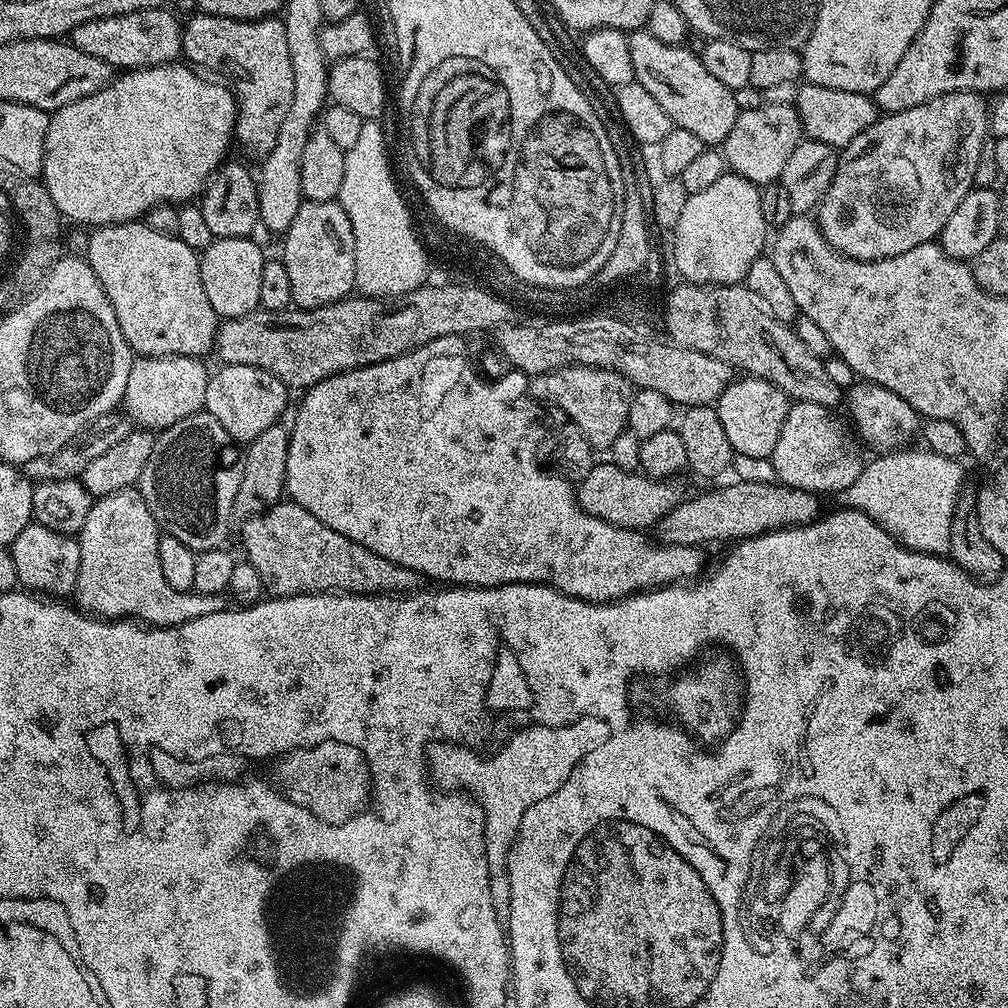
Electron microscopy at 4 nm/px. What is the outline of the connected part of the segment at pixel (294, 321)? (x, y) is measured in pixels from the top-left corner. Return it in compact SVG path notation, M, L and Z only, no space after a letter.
M428 282L415 288L413 292L406 293L395 302L389 302L384 298L365 298L356 294L351 298L340 300L337 304L328 304L325 308L287 312L257 310L233 320L225 319L216 329L214 356L220 359L221 365L258 366L258 370L274 374L274 378L287 384L289 389L307 390L331 376L340 376L343 372L386 362L395 356L412 352L418 346L426 346L426 342L434 342L434 338L447 336L468 338L473 334L488 334L484 332L499 330L513 319L511 318L513 305L488 291L484 286L466 288L462 284L432 283Z

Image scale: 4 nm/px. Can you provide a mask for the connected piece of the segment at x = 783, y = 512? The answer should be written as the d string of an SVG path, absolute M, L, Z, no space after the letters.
M740 480L737 484L728 484L725 488L716 488L713 492L704 492L701 496L692 495L686 498L683 503L679 504L670 514L666 514L660 520L660 523L656 525L654 529L654 536L659 543L674 546L686 546L687 548L693 546L705 546L704 544L712 544L715 540L732 540L728 542L739 542L741 540L748 540L752 536L765 536L767 532L777 532L784 528L801 528L807 524L813 524L821 515L822 510L820 510L820 500L821 497L814 492L806 492L802 489L788 488L787 485L781 484L779 482L771 482L772 484L767 484L764 480Z

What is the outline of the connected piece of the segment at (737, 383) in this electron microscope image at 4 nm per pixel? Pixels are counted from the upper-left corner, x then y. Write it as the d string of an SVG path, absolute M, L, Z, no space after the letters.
M736 378L720 395L714 407L718 418L722 418L722 427L726 430L726 438L730 438L733 453L737 457L749 456L752 460L767 461L775 450L775 443L786 422L790 401L788 395L770 382Z

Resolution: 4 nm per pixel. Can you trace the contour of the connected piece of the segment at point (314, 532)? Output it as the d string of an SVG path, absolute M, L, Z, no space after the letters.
M281 502L267 512L243 521L244 552L247 563L258 570L269 597L313 596L319 592L350 596L391 596L411 594L421 587L420 573L366 550L358 542L318 522L310 510Z

